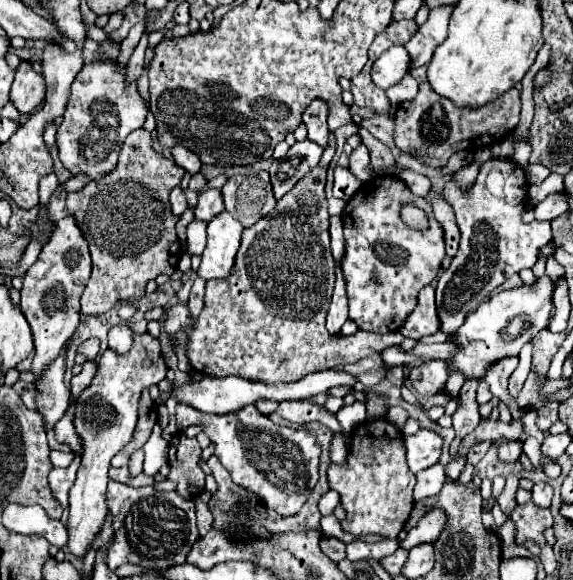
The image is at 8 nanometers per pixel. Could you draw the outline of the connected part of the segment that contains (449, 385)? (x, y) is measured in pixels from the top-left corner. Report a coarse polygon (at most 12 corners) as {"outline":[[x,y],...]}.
{"outline":[[459,371],[449,374],[445,389],[456,397],[465,382]]}

